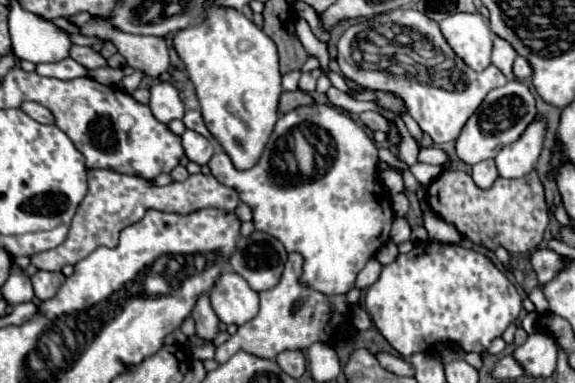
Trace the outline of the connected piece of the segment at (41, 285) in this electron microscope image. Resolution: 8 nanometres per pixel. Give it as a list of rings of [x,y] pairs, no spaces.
[[[37,271],[37,275],[31,277],[33,291],[39,301],[51,299],[59,291],[63,281],[65,281],[63,273],[51,273],[51,271]]]

